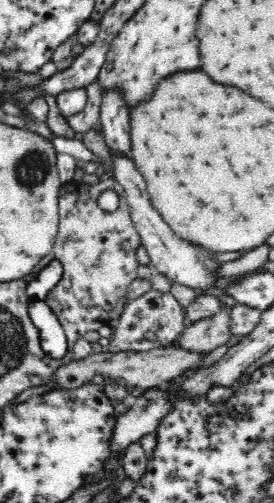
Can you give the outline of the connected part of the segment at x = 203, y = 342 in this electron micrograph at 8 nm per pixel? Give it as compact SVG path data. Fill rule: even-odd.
M221 304L219 312L215 312L213 316L188 324L175 344L179 348L195 352L212 352L218 346L228 344L232 335L230 310L231 308Z

